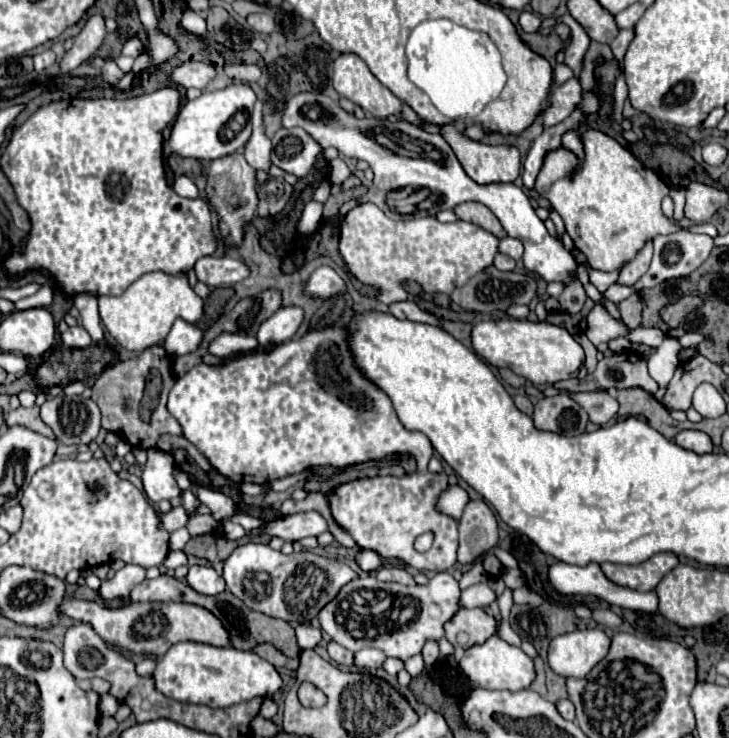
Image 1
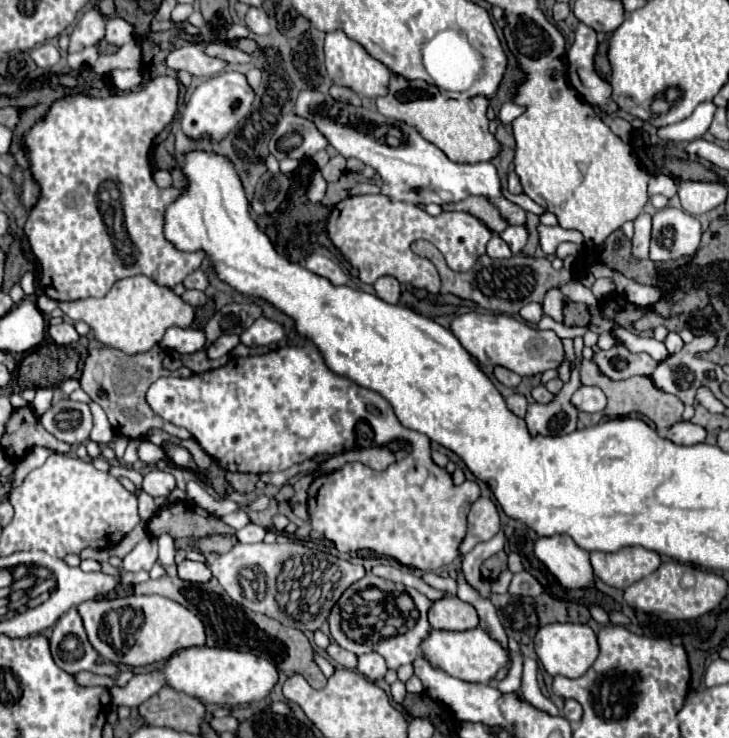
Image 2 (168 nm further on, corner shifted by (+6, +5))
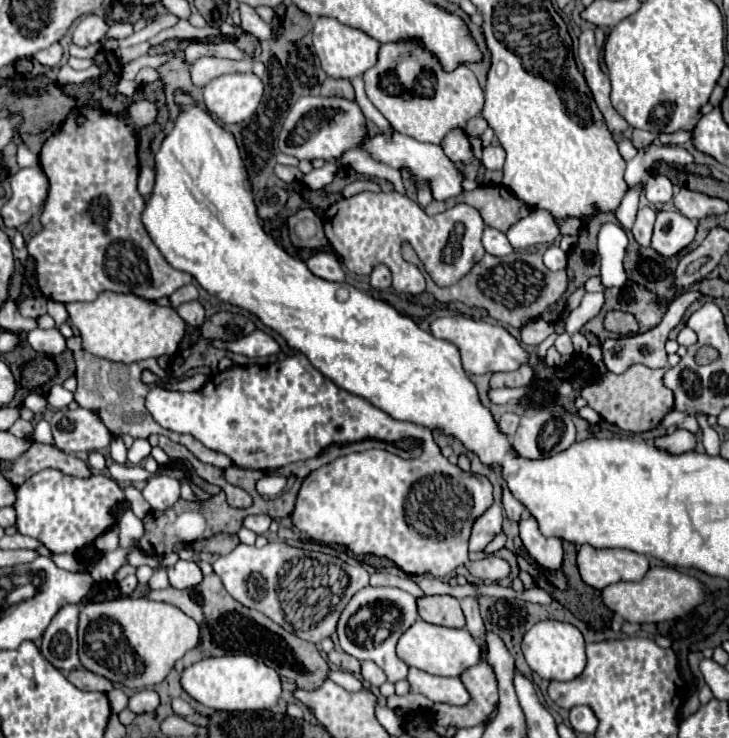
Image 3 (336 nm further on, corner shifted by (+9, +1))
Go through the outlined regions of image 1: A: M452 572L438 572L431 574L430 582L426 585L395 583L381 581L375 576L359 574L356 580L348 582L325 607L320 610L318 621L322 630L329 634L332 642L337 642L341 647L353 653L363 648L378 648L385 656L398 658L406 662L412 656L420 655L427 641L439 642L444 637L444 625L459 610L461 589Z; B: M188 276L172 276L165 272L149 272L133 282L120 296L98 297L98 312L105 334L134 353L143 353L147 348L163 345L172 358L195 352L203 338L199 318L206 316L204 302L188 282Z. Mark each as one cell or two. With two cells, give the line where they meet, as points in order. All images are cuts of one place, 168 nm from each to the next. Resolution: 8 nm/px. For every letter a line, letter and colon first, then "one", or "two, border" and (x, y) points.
A: one
B: two, border (196, 326), (179, 318), (169, 328), (164, 340), (160, 343)

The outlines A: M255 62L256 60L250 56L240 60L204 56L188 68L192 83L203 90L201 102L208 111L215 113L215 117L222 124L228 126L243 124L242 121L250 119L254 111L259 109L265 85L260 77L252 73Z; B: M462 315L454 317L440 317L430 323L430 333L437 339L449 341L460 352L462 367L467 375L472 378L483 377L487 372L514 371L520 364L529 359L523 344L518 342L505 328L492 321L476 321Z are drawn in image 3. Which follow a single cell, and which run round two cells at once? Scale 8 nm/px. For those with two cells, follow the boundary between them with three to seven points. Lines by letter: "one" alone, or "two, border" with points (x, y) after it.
A: two, border (251, 72), (222, 74), (214, 78), (202, 89)
B: one

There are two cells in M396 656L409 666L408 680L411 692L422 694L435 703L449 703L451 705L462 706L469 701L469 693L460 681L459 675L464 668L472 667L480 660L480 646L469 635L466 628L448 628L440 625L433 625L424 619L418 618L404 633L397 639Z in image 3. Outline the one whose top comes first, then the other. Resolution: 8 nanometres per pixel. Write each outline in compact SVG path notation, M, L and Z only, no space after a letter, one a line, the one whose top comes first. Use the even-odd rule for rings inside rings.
M418 618L397 639L396 656L409 668L416 667L432 675L459 678L464 668L472 667L477 664L477 660L480 660L480 646L466 628L433 625Z
M411 667L406 680L411 692L428 697L433 704L449 703L462 706L469 701L469 693L460 678L432 675Z

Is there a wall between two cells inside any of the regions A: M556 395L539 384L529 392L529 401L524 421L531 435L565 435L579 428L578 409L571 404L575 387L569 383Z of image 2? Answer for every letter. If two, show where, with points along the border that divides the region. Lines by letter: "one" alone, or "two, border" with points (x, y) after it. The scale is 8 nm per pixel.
A: two, border (555, 395), (548, 402), (531, 400)

